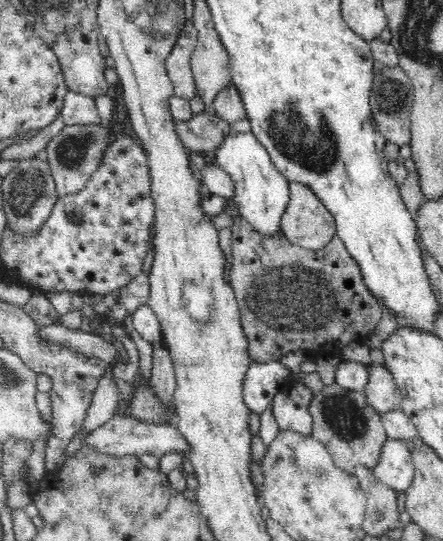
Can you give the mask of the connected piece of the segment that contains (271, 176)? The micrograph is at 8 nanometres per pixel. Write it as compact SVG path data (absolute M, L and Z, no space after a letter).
M251 132L232 133L216 151L215 161L233 181L232 203L239 217L248 220L256 230L271 234L279 228L279 219L288 199L287 179L270 164L268 154Z

